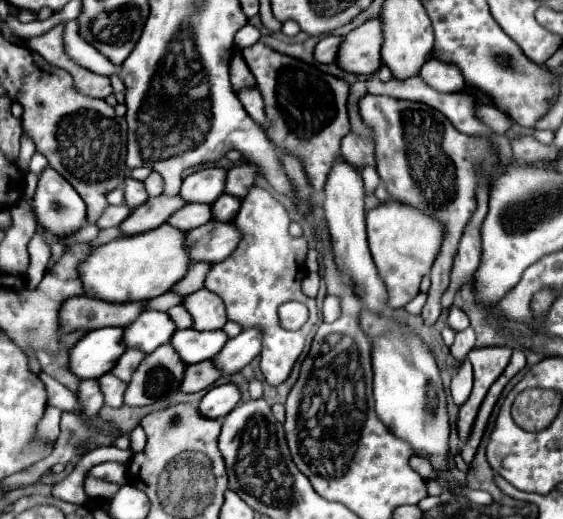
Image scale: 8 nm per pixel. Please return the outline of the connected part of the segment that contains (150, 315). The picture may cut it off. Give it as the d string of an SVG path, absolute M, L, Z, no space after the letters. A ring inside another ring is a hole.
M144 310L130 326L126 326L124 332L124 342L128 348L138 348L144 354L150 354L158 346L170 342L176 332L176 324L166 312Z

